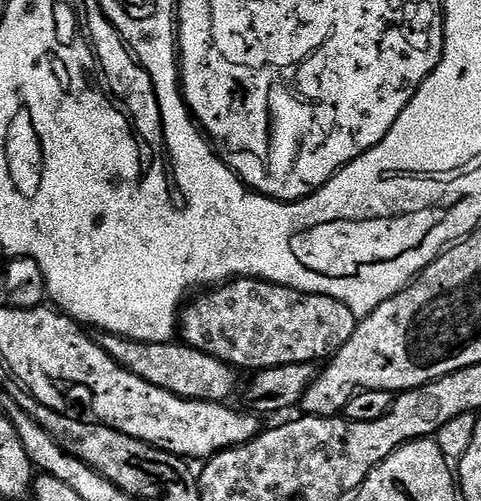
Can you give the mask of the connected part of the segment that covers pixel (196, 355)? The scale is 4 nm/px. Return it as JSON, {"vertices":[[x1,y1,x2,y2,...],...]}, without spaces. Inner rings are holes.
{"vertices":[[97,331,94,339,102,350,106,350,106,354,110,354,110,358,114,358,114,362,118,362,118,366,130,370,130,374,138,374,138,378,142,378,142,382,150,382,150,386,170,390,170,394,187,400,205,400,215,404,231,401,232,391,236,388,237,369,179,339,142,342,102,331]]}

